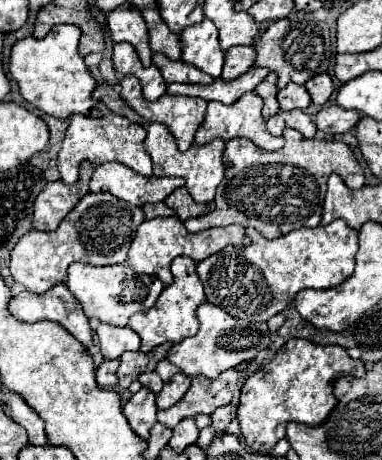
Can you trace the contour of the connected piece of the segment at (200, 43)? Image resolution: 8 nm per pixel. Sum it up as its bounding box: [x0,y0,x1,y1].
[181,19,225,79]

